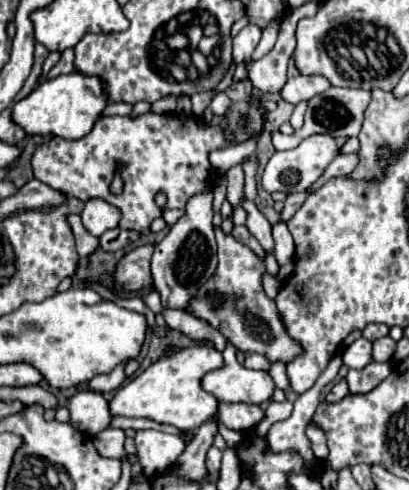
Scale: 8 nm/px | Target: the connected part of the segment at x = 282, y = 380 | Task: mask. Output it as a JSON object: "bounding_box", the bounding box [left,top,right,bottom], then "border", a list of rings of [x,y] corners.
{"bounding_box":[269,362,291,390],"border":[[[275,362],[275,364],[271,364],[271,368],[269,368],[269,376],[275,380],[277,388],[281,388],[281,390],[291,388],[291,384],[289,384],[289,376],[287,376],[287,372],[285,372],[285,364],[283,364],[283,362]]]}

